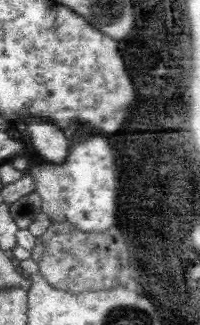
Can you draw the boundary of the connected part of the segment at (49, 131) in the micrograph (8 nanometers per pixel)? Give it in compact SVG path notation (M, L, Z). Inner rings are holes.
M36 119L26 121L32 152L36 151L47 163L61 165L66 161L71 141L52 123L42 123L40 119L38 119L38 123L34 123L34 121Z

